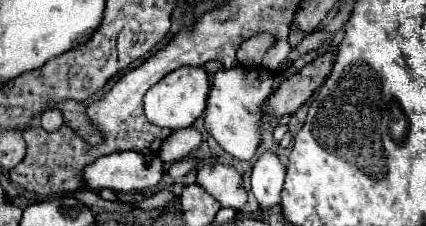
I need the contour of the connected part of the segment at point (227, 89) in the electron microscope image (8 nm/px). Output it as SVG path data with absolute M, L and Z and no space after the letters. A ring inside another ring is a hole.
M241 65L233 69L219 69L213 77L209 101L207 101L207 115L205 127L215 137L215 141L235 159L251 161L255 151L261 143L263 131L263 103L273 93L273 77L265 67L245 69Z

